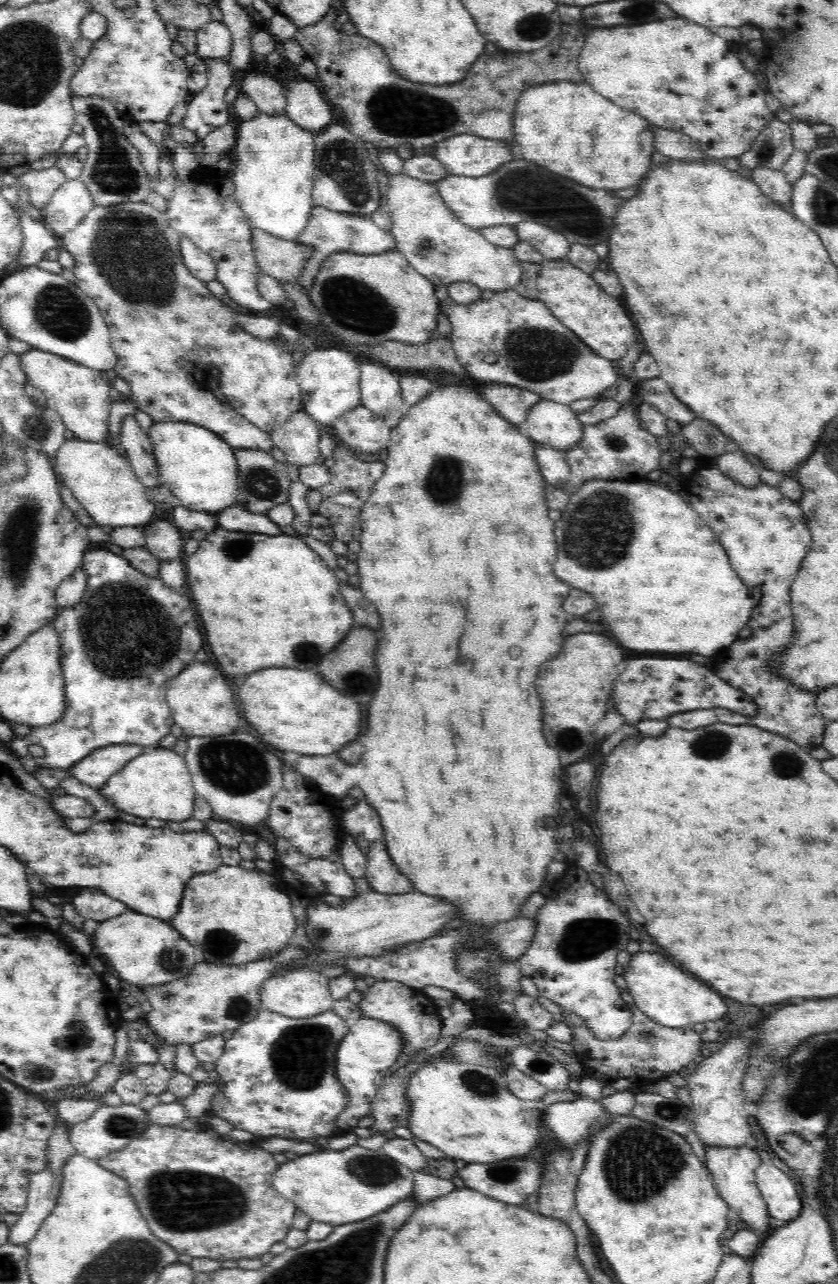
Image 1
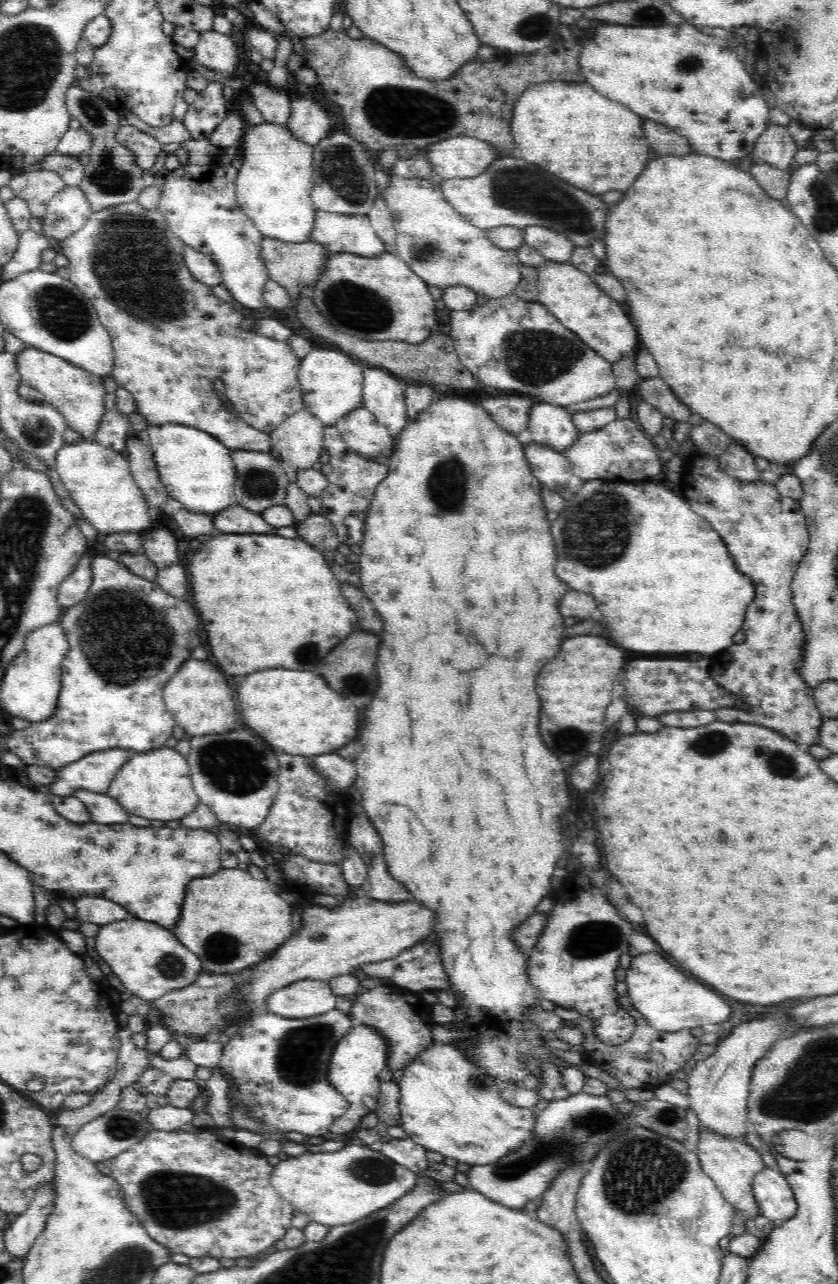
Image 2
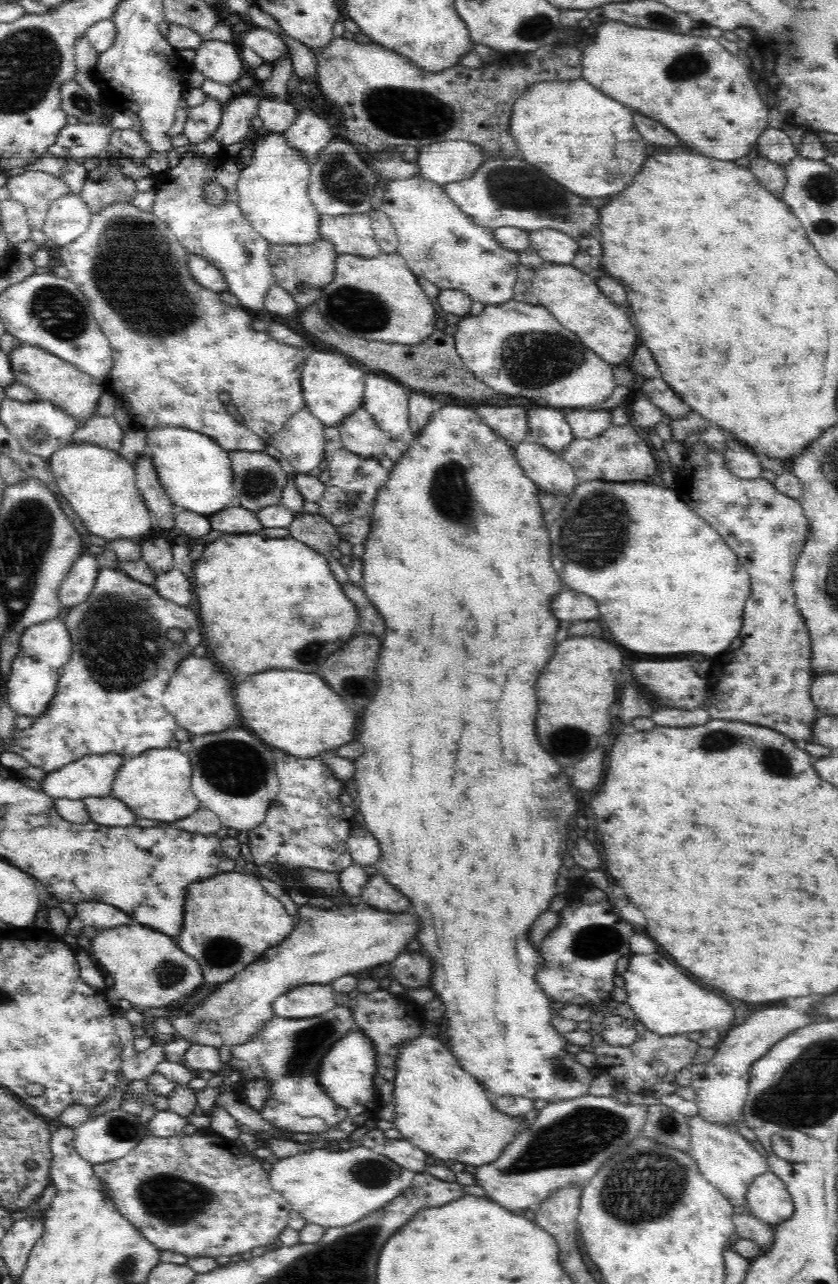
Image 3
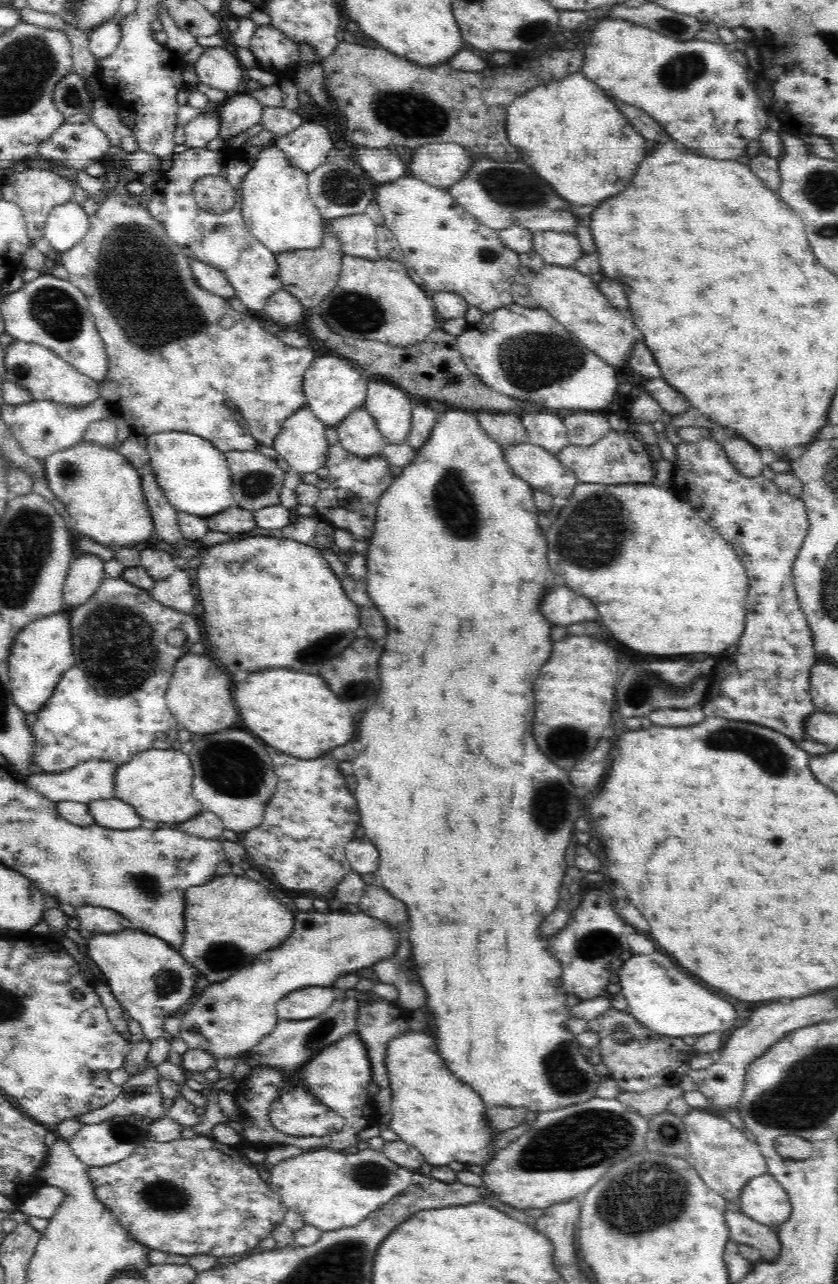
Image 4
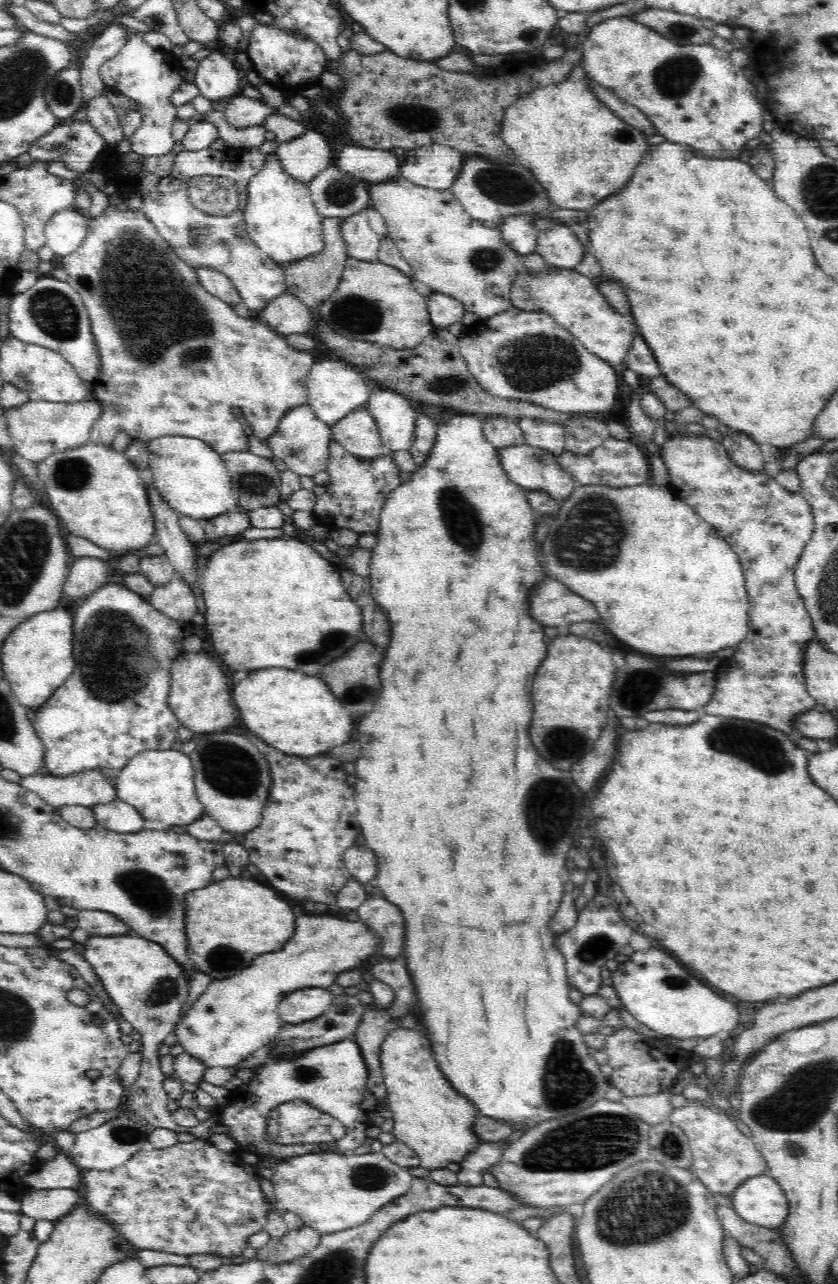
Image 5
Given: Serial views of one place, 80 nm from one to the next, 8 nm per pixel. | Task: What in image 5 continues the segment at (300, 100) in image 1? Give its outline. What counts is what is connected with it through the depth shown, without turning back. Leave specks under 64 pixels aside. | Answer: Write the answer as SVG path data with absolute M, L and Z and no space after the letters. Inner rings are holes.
M307 130L302 137L291 142L280 143L275 154L278 155L278 159L282 163L282 169L290 174L290 177L309 185L310 180L314 180L315 177L318 177L318 174L327 170L332 164L332 154L328 144L326 138L320 132Z

